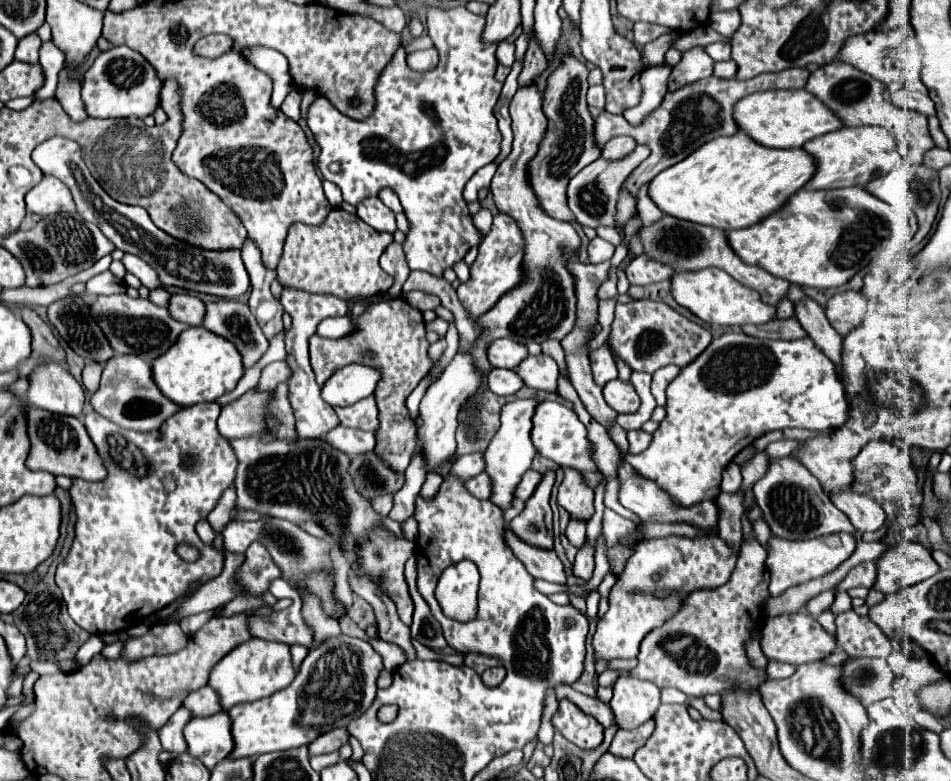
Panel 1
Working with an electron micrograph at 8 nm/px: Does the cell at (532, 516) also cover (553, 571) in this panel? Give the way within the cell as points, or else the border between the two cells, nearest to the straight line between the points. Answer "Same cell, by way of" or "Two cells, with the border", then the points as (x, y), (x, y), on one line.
Two cells, with the border (507, 527), (518, 538), (521, 538), (521, 541), (537, 546), (539, 549), (553, 550)

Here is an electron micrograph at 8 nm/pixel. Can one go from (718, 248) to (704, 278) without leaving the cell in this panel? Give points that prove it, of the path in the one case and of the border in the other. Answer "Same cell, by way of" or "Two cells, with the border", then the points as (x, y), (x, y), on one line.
Two cells, with the border (676, 272), (718, 267), (729, 273), (739, 283), (757, 291), (761, 301), (764, 301), (767, 305), (776, 306)

